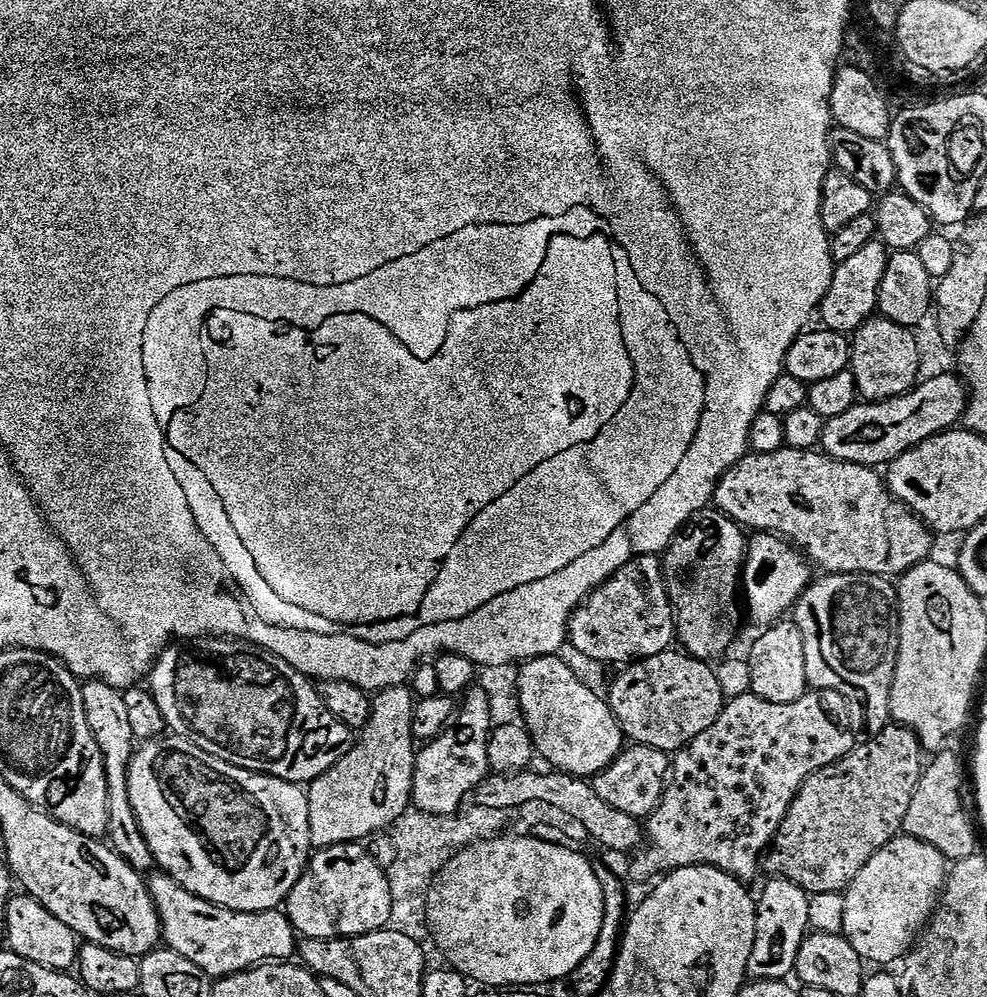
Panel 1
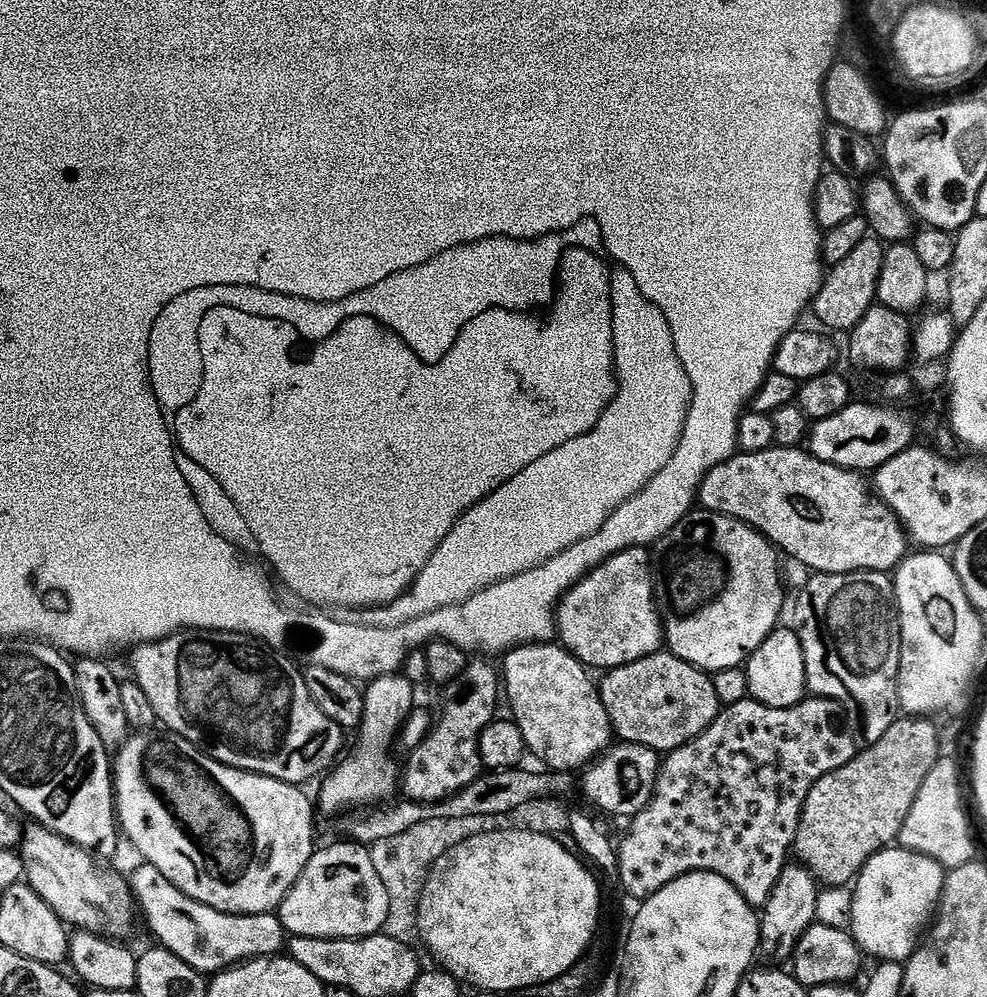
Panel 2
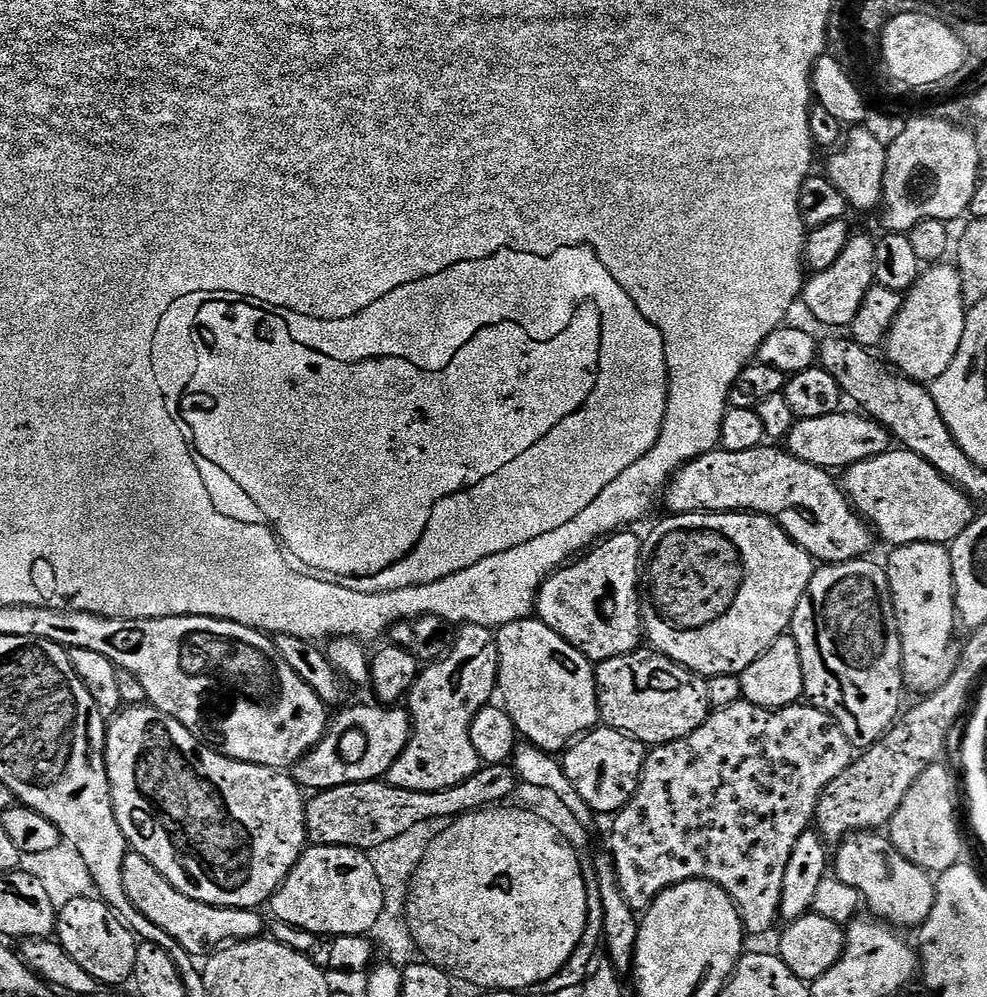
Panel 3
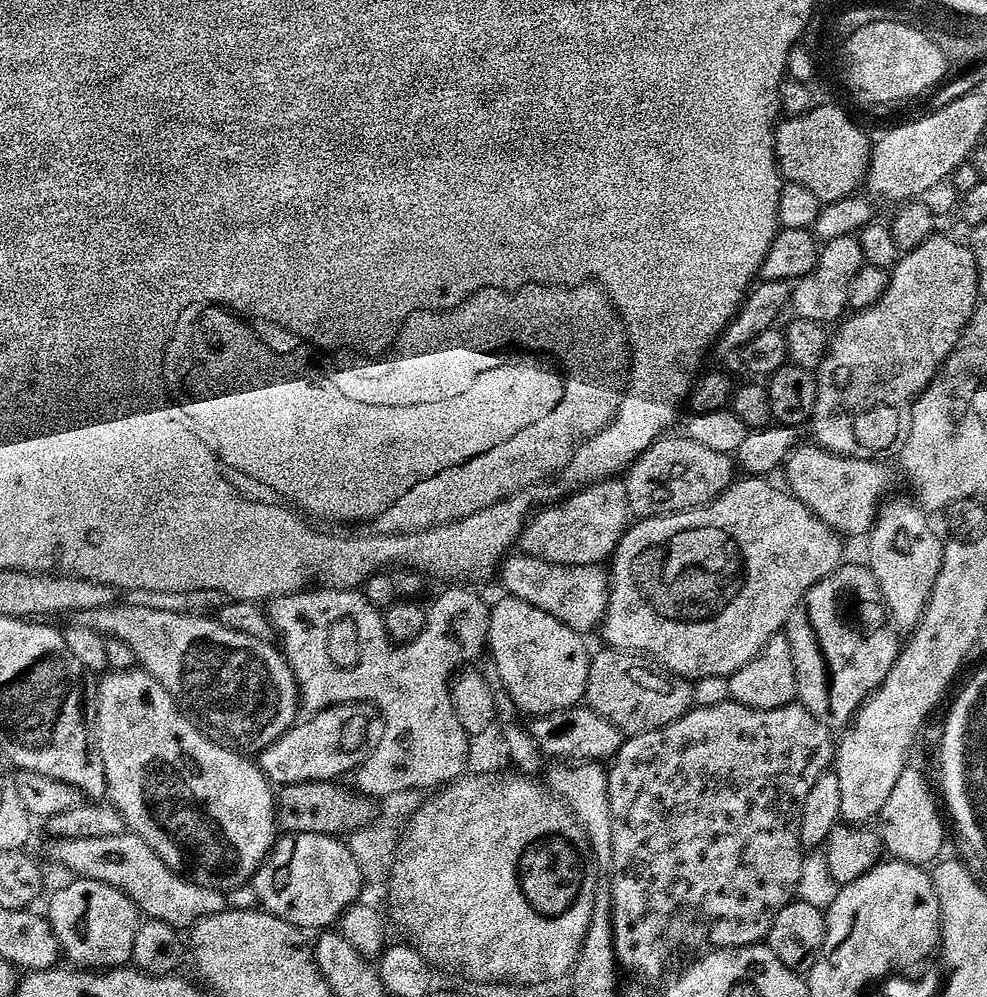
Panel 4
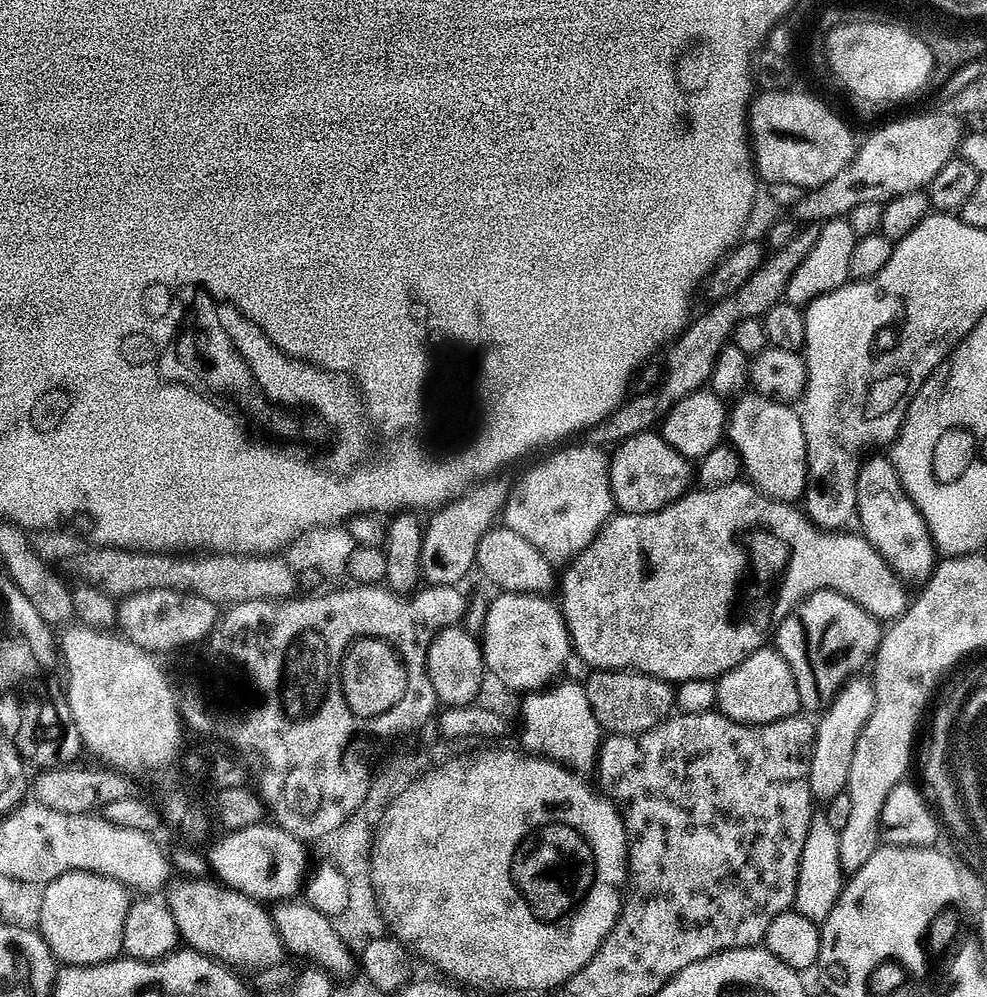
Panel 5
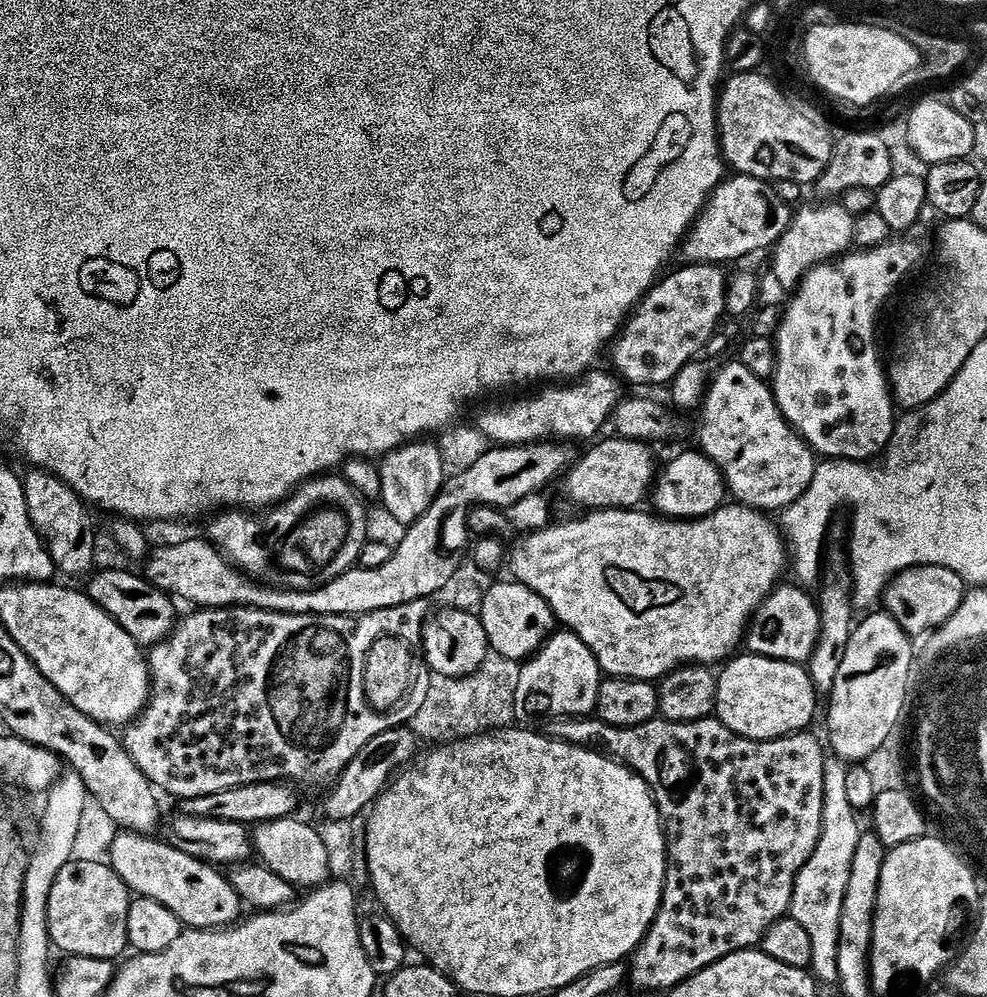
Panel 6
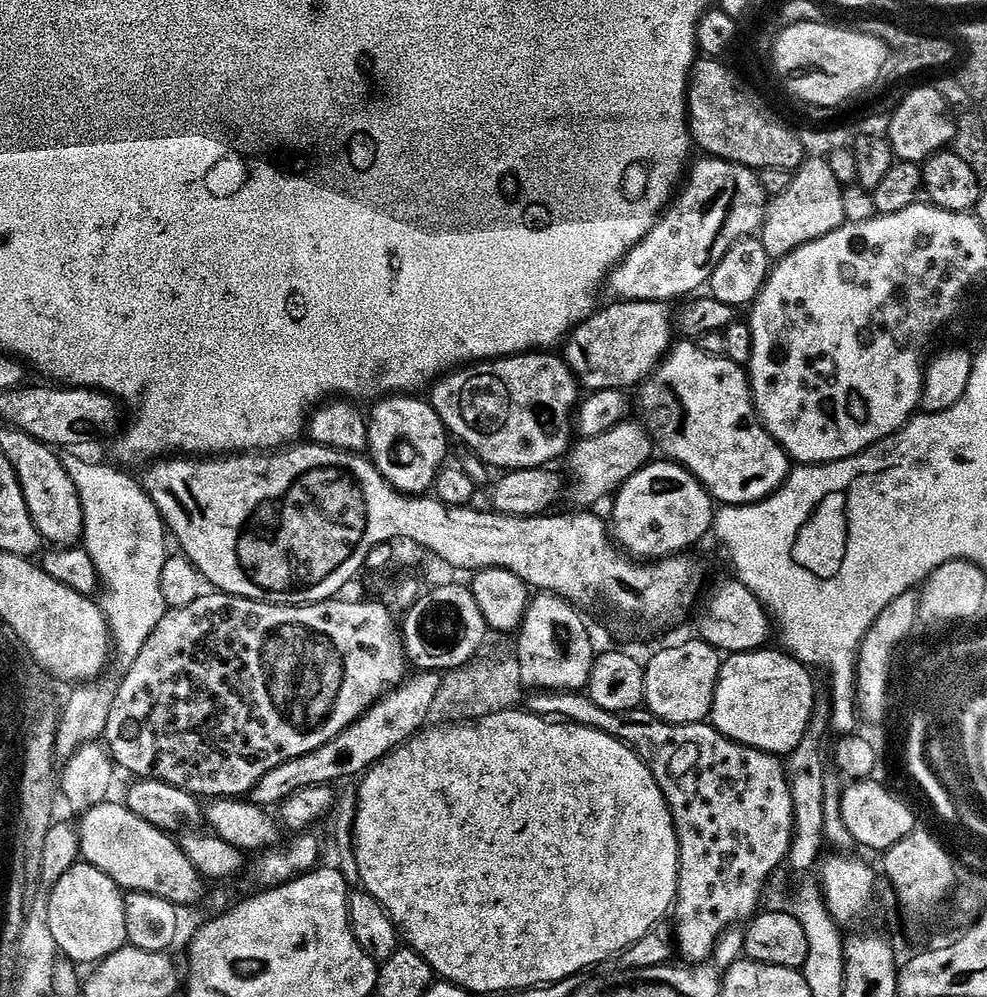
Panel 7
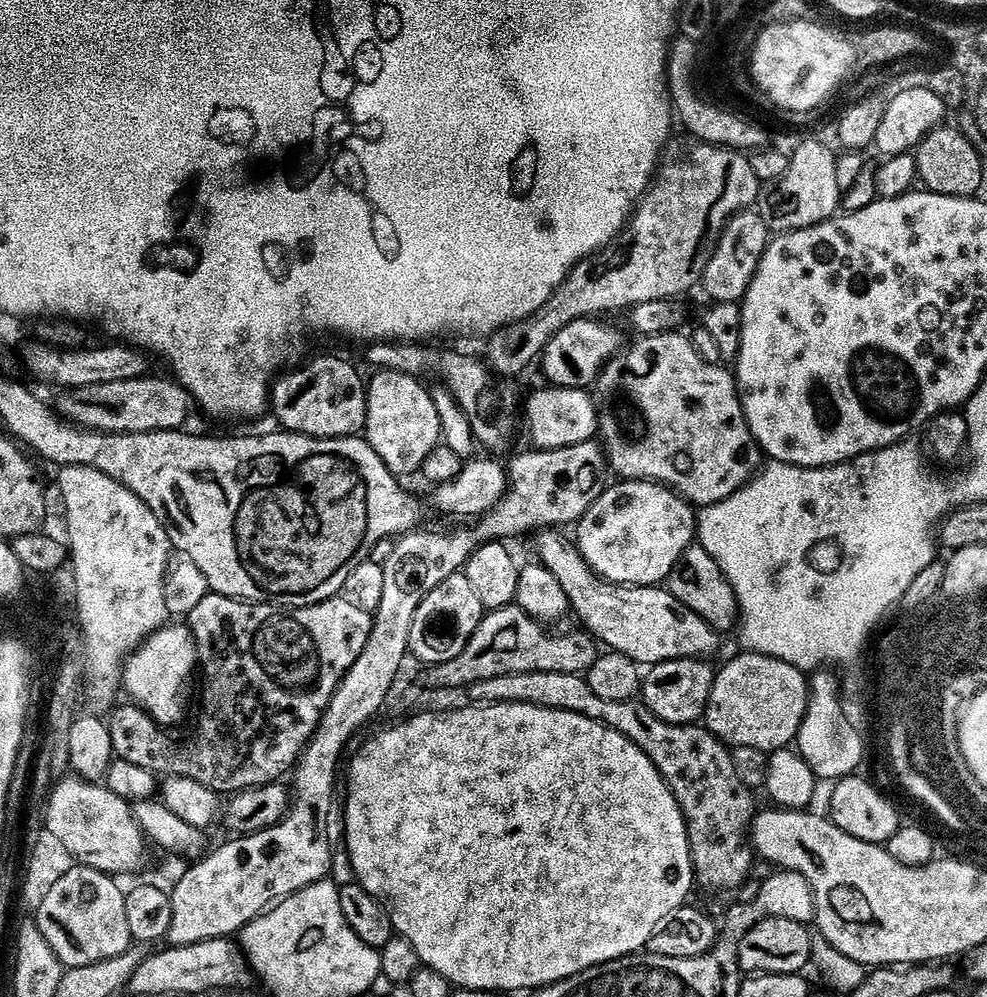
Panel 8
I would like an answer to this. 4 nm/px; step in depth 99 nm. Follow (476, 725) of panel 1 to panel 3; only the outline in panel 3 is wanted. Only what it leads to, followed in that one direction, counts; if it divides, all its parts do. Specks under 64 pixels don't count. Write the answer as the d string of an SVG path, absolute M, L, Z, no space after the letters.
M463 625L455 633L454 643L448 654L435 663L429 663L416 679L420 681L420 688L412 688L406 697L406 708L411 719L411 736L401 756L389 769L386 780L387 783L402 790L415 792L446 790L450 786L458 786L458 782L466 782L466 778L479 772L482 767L478 750L474 750L474 742L470 742L470 726L476 715L493 703L492 695L495 697L498 692L500 655L496 632L484 626Z

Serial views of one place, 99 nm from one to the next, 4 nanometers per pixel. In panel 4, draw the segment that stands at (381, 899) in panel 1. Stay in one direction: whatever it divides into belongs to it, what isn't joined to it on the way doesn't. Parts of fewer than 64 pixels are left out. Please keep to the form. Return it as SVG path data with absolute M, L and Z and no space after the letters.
M302 836L296 840L296 860L280 880L280 900L268 900L263 911L291 924L293 929L332 930L341 923L345 912L360 899L364 882L359 866L347 843L331 836Z

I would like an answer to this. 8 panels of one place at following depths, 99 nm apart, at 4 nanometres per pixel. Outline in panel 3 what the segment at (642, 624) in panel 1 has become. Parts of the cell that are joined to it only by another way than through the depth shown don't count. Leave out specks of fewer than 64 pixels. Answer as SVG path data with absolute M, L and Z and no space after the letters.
M621 530L601 539L587 554L547 577L534 605L542 623L553 628L587 660L599 662L625 656L641 647L641 599L642 540L632 530Z

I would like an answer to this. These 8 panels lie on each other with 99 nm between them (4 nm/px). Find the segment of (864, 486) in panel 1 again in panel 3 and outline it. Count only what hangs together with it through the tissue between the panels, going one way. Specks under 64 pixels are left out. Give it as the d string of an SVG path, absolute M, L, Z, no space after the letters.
M761 446L741 452L717 450L691 460L683 468L678 469L666 485L663 496L665 494L664 504L669 508L667 511L672 514L698 511L755 512L776 521L797 546L808 552L813 561L841 564L847 560L867 557L871 553L868 551L872 548L873 529L853 508L851 501L845 496L843 487L837 481L836 484L832 481L833 473L827 468L819 468L800 461L787 450L779 452L776 448L779 447Z

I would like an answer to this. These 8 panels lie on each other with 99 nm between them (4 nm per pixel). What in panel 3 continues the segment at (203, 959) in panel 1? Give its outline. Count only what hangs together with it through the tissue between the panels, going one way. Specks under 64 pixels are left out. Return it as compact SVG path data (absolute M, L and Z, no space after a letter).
M129 851L124 857L124 885L130 902L148 919L153 929L165 932L178 947L192 956L207 957L213 950L219 949L225 942L258 940L265 935L266 924L259 911L251 908L219 908L206 902L186 898L146 858L137 852Z

